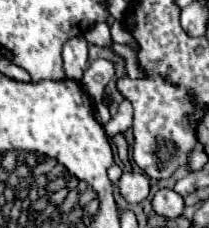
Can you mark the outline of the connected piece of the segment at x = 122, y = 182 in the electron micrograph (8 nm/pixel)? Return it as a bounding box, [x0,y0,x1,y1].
[117,170,149,204]

